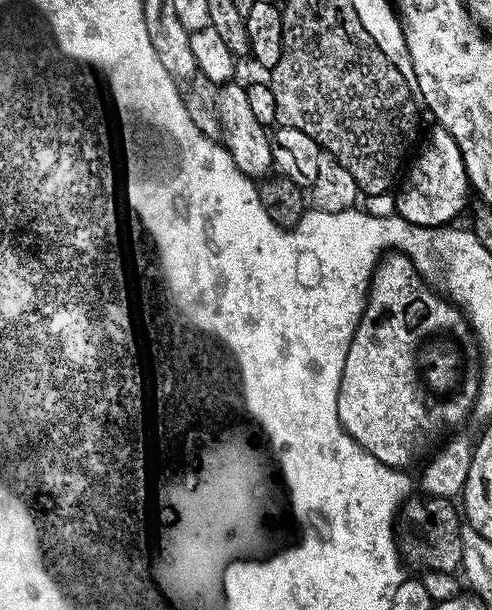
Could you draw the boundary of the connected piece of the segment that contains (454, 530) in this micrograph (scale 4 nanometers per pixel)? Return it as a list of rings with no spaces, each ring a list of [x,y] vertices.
[[[415,494],[404,500],[395,525],[395,539],[404,565],[411,567],[412,564],[418,570],[429,572],[455,574],[460,571],[463,563],[461,512],[451,504],[454,503],[448,497],[426,494]]]

